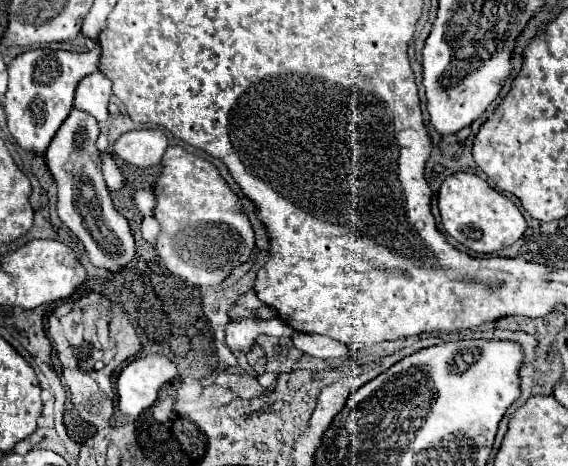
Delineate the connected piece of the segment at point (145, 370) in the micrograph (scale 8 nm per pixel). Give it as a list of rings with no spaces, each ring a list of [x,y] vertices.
[[[144,356],[122,368],[116,380],[118,408],[124,414],[140,414],[158,398],[164,382],[176,376],[176,366],[164,356]]]

